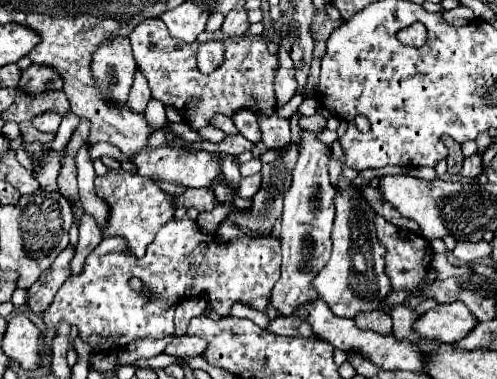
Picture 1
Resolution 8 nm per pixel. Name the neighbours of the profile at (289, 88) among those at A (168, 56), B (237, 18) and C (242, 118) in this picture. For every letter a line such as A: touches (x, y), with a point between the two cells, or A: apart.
A: touches (273, 81)
B: apart
C: apart

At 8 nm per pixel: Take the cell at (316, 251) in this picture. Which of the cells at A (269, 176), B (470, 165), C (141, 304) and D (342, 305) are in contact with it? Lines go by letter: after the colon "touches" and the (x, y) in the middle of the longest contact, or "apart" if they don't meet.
A: touches (291, 181)
B: apart
C: touches (280, 270)
D: touches (331, 249)

